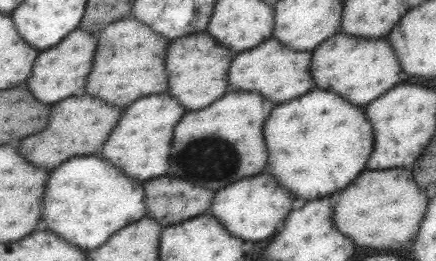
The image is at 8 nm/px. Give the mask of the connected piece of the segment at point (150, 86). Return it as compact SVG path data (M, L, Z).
M125 17L105 26L97 39L99 47L95 51L95 73L91 69L87 81L87 95L99 97L111 105L127 107L139 97L167 91L167 73L165 73L165 51L167 41L161 35L149 31L133 17Z

